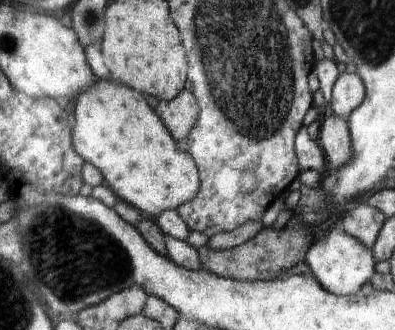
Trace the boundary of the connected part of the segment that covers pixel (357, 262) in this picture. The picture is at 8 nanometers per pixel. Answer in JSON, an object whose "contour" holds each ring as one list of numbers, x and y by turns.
{"contour":[[335,228,322,236,322,240,311,244,307,250,306,261,310,266,314,278,335,295,349,295,357,293,366,282,376,274,377,260,371,248,354,239,348,233,340,234]]}

